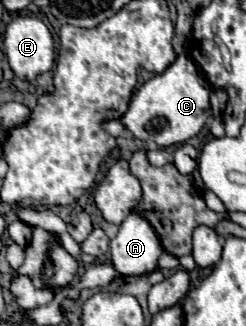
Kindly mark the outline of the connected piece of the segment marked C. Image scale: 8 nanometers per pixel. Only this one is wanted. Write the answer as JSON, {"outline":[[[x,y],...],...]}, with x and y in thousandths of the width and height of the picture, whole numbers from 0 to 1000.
{"outline":[[[740,166],[707,184],[707,196],[675,209],[667,227],[618,233],[537,288],[528,325],[512,350],[488,362],[488,374],[561,429],[585,436],[618,429],[659,454],[740,442],[821,399],[854,350],[846,294],[854,294],[854,270],[829,227],[764,166]]]}

